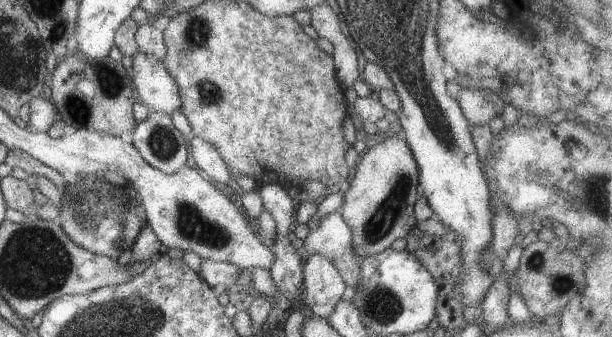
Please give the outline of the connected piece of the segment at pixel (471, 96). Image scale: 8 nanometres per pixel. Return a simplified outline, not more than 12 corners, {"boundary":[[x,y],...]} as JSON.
{"boundary":[[463,87],[456,99],[474,125],[503,112],[491,89]]}

